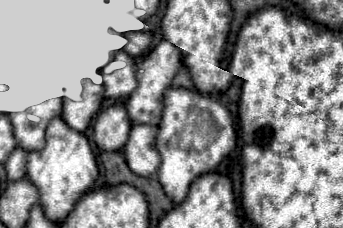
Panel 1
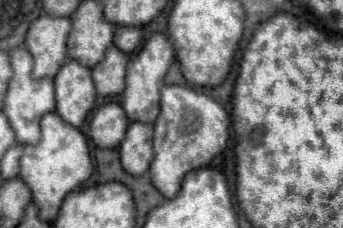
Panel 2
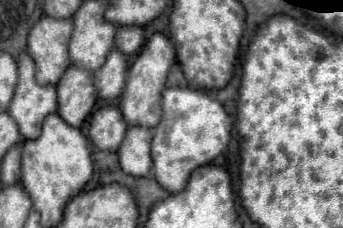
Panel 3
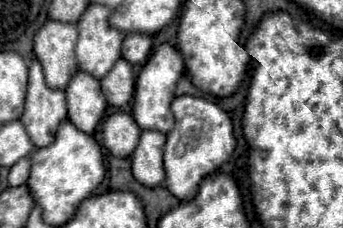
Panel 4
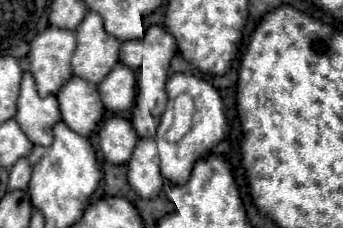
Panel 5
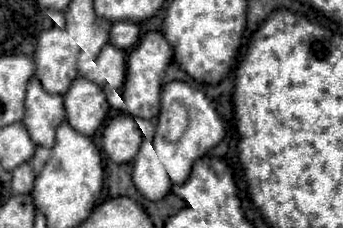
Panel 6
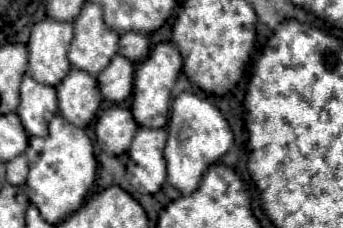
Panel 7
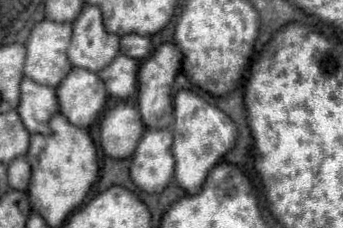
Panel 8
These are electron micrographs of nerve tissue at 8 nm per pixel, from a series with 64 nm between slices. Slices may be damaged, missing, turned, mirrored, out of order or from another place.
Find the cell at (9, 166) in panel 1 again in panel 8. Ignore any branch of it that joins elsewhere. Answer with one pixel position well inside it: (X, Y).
(19, 173)

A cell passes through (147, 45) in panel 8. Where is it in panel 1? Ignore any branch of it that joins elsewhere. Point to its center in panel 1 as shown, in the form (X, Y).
(136, 44)

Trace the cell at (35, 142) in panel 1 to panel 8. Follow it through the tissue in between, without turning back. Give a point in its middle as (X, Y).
(38, 105)

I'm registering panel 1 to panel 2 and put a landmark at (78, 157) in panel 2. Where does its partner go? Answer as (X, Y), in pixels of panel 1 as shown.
(85, 161)

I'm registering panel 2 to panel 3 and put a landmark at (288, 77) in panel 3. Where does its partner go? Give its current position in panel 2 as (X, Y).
(286, 77)

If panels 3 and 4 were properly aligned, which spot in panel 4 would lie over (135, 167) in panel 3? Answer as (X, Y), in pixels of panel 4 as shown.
(145, 172)

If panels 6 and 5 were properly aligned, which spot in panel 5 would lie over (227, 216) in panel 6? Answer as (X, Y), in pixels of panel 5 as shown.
(234, 215)

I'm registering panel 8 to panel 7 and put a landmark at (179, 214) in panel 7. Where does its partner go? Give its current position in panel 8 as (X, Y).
(183, 214)

